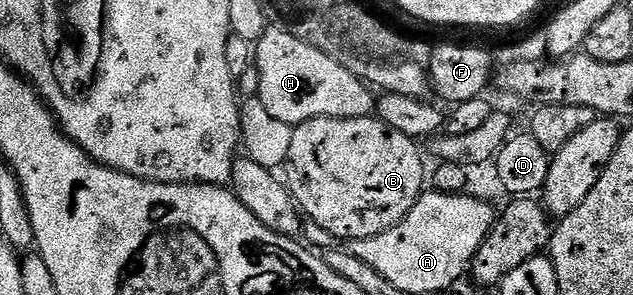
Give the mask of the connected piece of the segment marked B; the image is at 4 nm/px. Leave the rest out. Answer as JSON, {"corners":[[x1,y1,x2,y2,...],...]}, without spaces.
{"corners":[[375,115,339,120,314,118,292,129,290,152,286,163,286,183,301,213,322,230,336,235,341,242,382,234,399,223,426,188,424,160,415,139,382,122]]}

